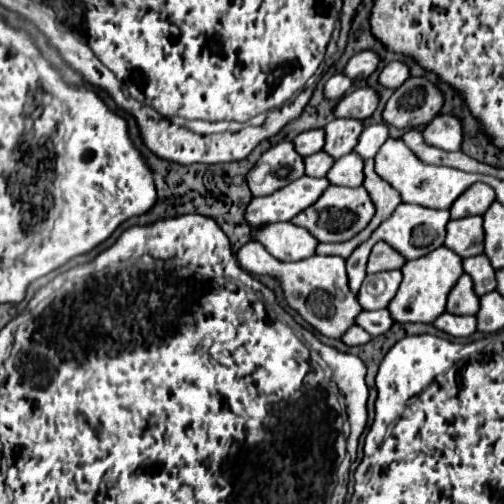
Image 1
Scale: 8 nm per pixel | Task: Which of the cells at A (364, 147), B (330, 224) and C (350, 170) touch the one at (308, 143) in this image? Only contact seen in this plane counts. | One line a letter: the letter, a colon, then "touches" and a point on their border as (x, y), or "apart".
A: apart
B: apart
C: apart

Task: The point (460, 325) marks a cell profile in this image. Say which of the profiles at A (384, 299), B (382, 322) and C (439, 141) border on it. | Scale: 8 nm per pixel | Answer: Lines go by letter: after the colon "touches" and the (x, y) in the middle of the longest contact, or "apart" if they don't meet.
A: apart
B: apart
C: apart

